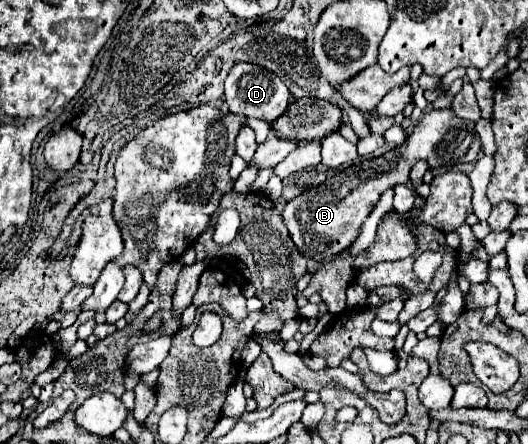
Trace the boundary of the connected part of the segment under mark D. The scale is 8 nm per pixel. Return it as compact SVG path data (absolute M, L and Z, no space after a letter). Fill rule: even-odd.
M239 62L231 68L231 72L225 80L225 102L229 104L229 110L233 114L253 116L253 118L259 118L259 120L265 120L271 124L287 110L289 98L291 98L291 92L281 82L281 78L257 64Z

